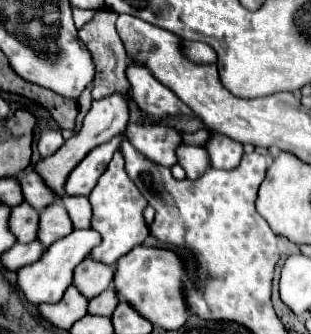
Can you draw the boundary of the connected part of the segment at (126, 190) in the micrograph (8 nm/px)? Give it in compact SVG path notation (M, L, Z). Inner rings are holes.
M119 151L113 155L107 171L99 177L95 189L89 193L89 201L93 205L91 227L95 231L99 231L103 237L101 245L97 245L91 253L97 261L103 261L107 265L117 263L119 257L123 257L125 253L129 253L133 247L141 245L147 239L149 227L143 217L143 211L147 207L147 199L141 195L141 191L135 187L135 183L131 183L131 179L127 177L125 159Z

